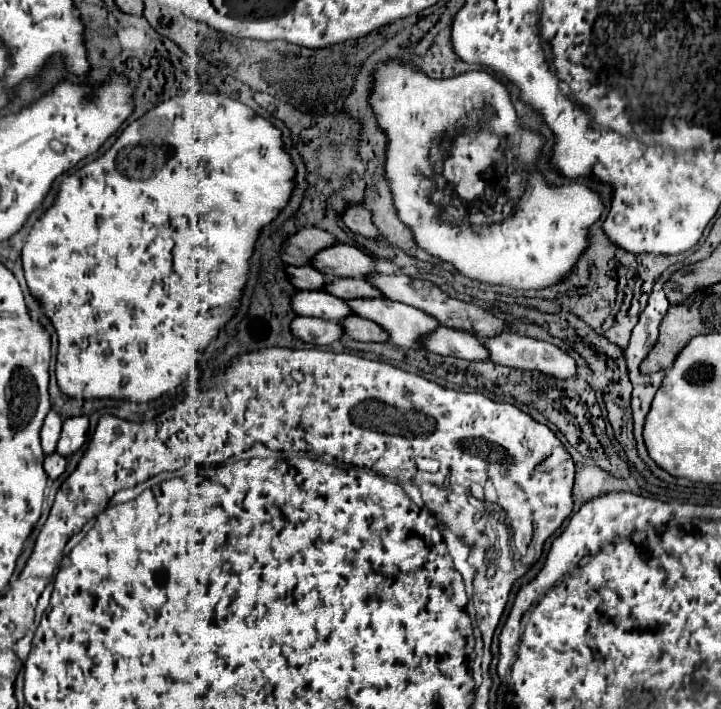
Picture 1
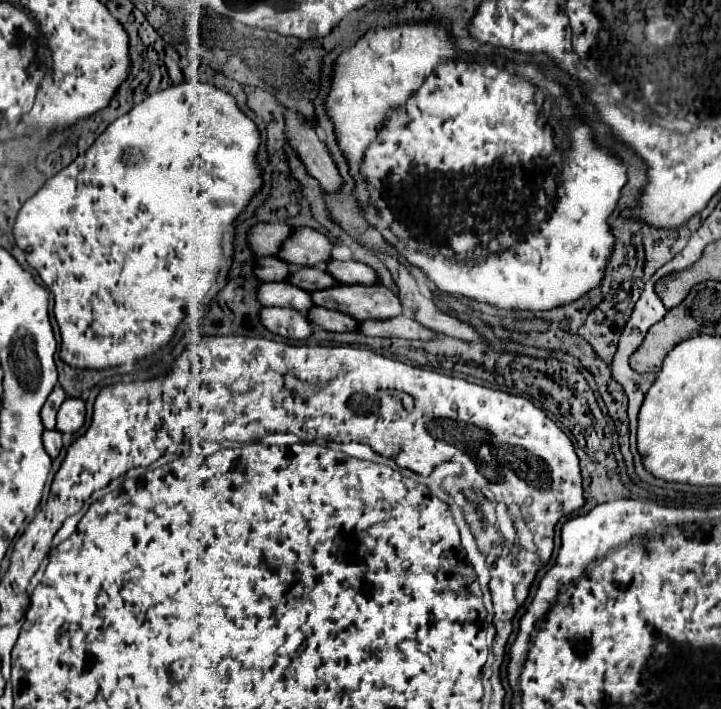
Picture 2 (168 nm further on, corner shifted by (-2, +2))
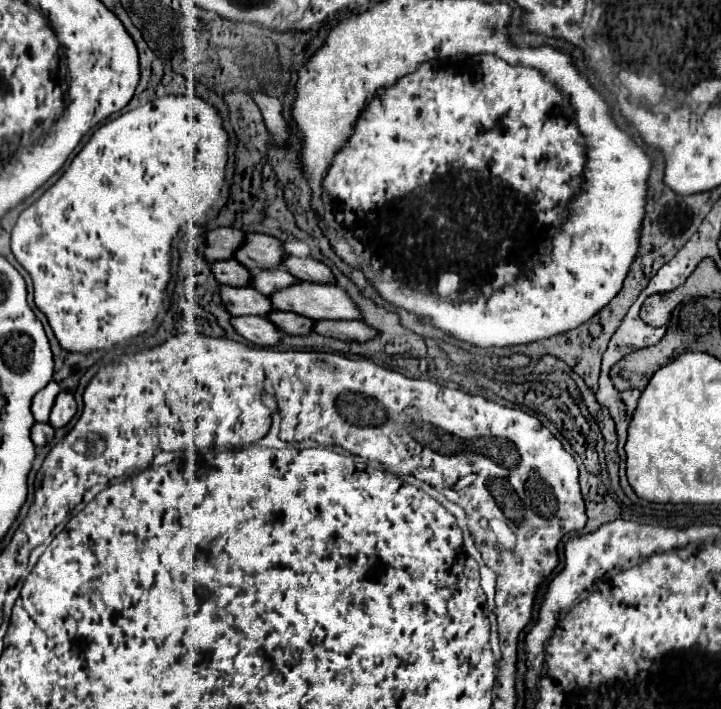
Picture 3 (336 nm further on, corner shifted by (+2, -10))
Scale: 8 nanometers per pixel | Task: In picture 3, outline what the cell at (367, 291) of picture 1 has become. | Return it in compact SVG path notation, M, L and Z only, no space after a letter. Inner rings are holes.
M284 268L262 270L262 272L252 274L252 288L256 288L258 292L262 292L266 296L272 296L296 282L298 280L294 280L294 276L288 276L288 272L284 272Z

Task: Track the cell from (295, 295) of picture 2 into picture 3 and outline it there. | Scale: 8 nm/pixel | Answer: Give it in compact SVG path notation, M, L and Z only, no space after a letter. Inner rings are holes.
M222 286L220 296L232 316L246 316L246 314L256 314L256 316L268 316L274 312L272 300L254 288L232 288L232 286Z

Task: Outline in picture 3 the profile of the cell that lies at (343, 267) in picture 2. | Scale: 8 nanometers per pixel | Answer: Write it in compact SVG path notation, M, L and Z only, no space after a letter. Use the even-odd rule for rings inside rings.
M286 256L284 260L286 270L296 276L298 280L310 280L316 284L336 284L336 276L332 270L314 258L296 258L296 256Z

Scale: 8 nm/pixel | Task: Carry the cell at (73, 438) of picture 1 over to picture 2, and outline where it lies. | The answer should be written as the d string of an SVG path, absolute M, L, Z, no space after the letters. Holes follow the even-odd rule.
M66 398L64 404L58 410L58 418L56 418L56 428L60 432L76 432L78 428L82 428L84 424L84 402L80 398Z

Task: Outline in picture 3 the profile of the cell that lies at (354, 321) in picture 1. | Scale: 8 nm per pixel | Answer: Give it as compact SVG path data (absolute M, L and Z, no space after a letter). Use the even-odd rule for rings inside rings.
M274 310L270 316L268 316L280 330L284 330L286 334L298 334L298 336L306 336L306 334L312 334L312 328L314 328L314 320L308 320L300 314L294 314L294 312L280 312L280 310Z

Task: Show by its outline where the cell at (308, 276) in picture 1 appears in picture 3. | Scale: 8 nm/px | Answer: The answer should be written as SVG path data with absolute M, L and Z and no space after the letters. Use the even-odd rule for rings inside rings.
M234 258L214 262L212 272L216 280L220 280L220 284L226 284L226 286L250 286L252 284L252 274L248 272L248 268L238 264Z

